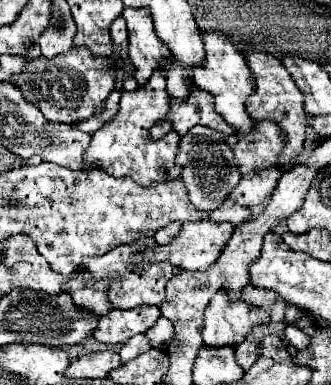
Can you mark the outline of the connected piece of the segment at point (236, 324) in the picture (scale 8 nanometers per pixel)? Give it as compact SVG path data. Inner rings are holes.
M218 290L204 310L202 336L206 346L238 346L256 324L268 324L266 310L250 306L244 300L232 302L228 292Z

